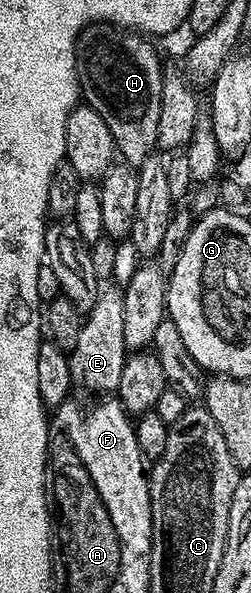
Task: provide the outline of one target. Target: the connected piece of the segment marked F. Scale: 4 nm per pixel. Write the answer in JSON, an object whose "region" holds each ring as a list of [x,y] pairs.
{"region":[[[107,396],[95,406],[87,415],[79,411],[77,403],[66,400],[54,407],[53,418],[63,422],[63,437],[81,456],[81,464],[85,464],[87,478],[91,478],[91,490],[95,490],[95,498],[99,498],[99,506],[103,506],[103,514],[108,514],[111,520],[111,534],[115,538],[147,538],[148,548],[152,548],[152,504],[150,479],[148,473],[143,470],[143,458],[139,455],[139,438],[131,427],[132,419],[126,410],[119,405],[114,397]]]}

